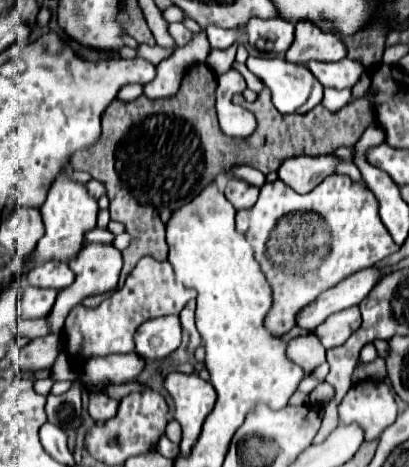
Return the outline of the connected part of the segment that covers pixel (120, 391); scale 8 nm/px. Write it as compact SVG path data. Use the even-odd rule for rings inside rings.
M128 382L120 385L108 385L106 387L106 393L109 397L120 401L131 392L138 392L143 389L144 387L138 382Z

